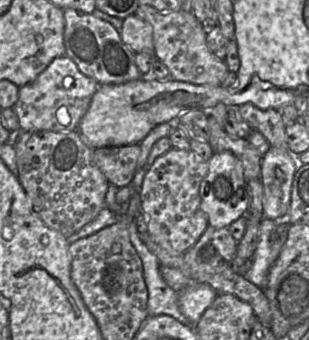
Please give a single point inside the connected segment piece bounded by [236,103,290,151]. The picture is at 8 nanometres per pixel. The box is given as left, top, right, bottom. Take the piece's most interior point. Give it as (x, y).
(268, 122)

